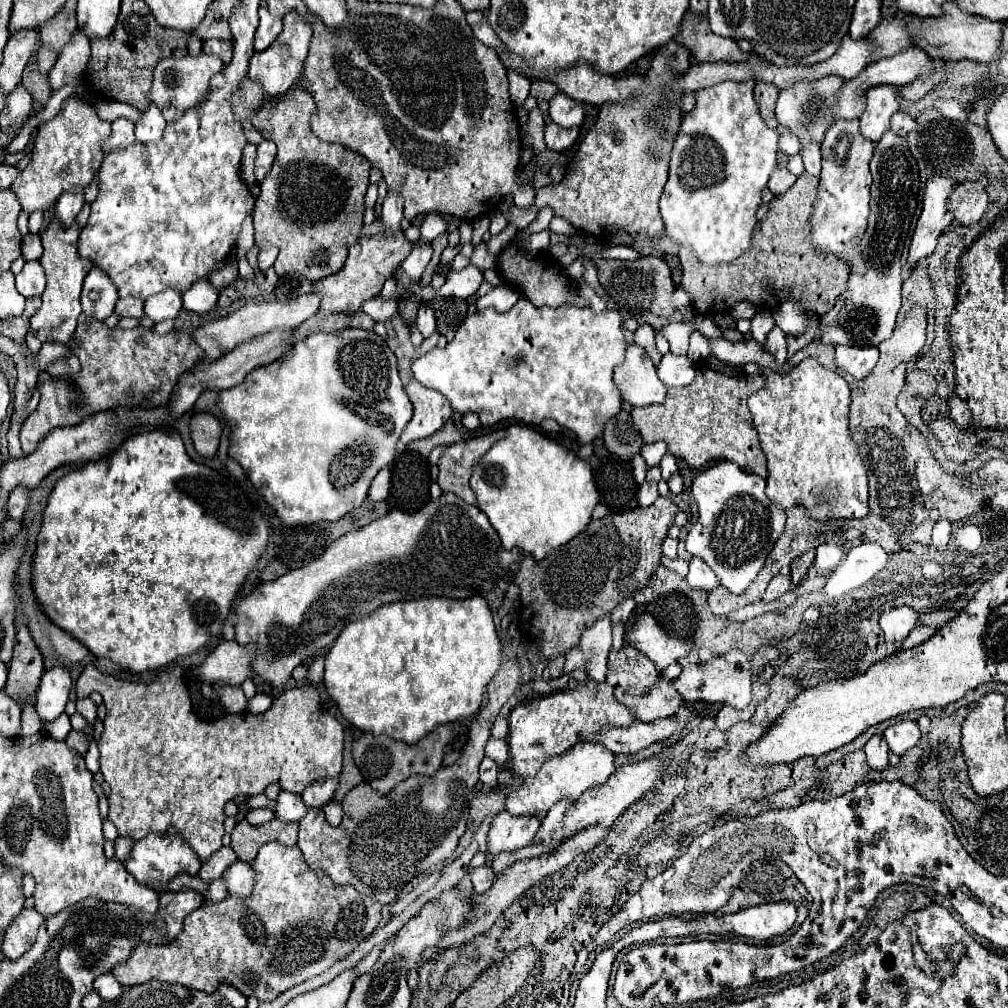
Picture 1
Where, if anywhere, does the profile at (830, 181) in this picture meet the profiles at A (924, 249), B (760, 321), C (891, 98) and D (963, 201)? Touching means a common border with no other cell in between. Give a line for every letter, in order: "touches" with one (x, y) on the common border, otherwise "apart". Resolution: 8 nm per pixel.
A: apart
B: apart
C: touches (862, 135)
D: apart

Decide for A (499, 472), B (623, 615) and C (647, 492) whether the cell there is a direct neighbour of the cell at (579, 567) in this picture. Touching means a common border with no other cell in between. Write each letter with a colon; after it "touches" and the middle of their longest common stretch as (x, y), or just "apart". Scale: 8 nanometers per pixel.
A: touches (556, 548)
B: touches (620, 603)
C: touches (651, 505)

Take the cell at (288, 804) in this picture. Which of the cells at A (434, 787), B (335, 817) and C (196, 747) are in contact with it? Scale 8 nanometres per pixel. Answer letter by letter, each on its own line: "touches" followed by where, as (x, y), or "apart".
A: touches (303, 815)
B: apart
C: touches (291, 792)

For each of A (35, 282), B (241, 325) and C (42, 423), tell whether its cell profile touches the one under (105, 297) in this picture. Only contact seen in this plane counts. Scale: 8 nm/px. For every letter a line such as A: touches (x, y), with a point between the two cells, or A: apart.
A: apart
B: apart
C: touches (93, 317)

